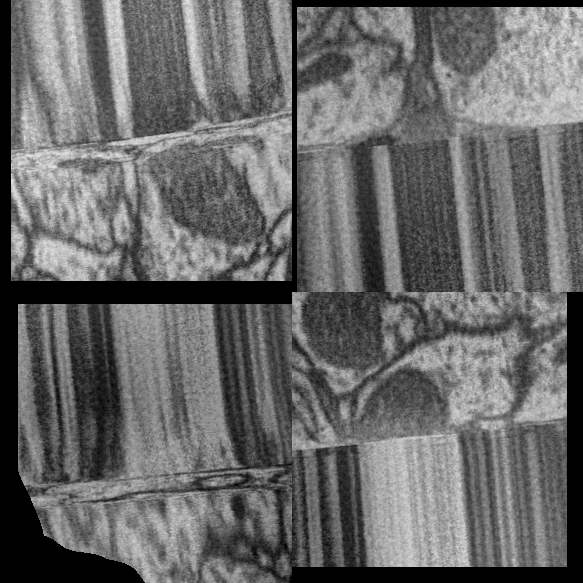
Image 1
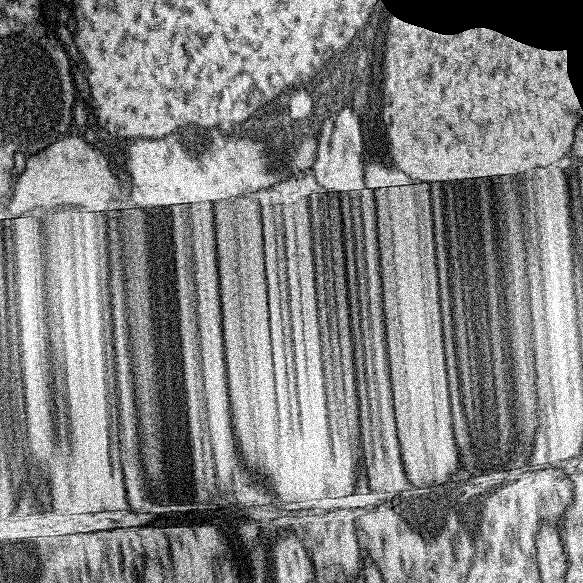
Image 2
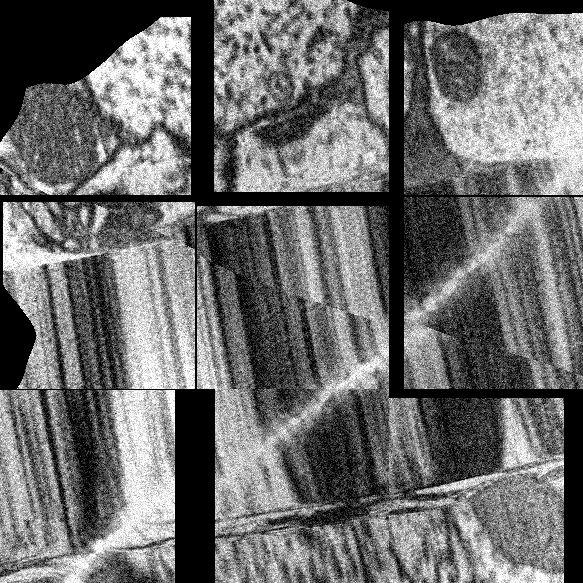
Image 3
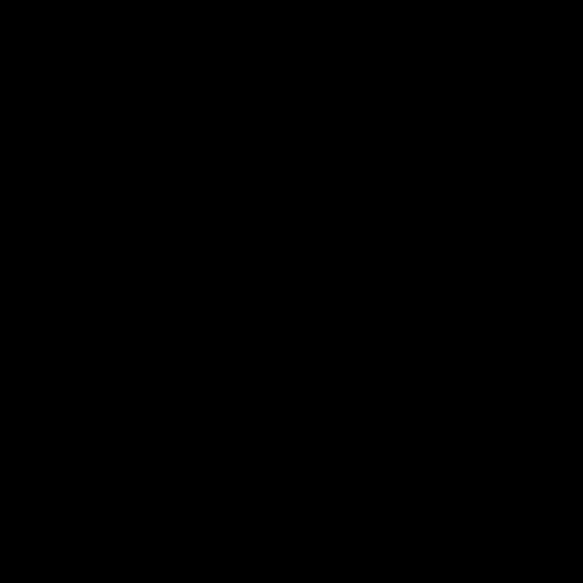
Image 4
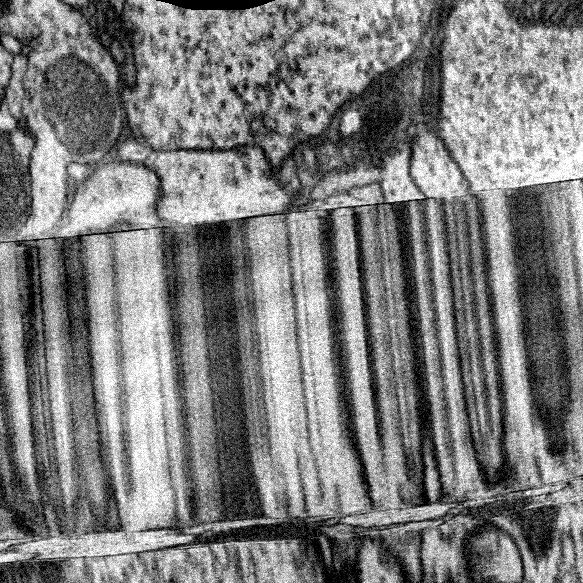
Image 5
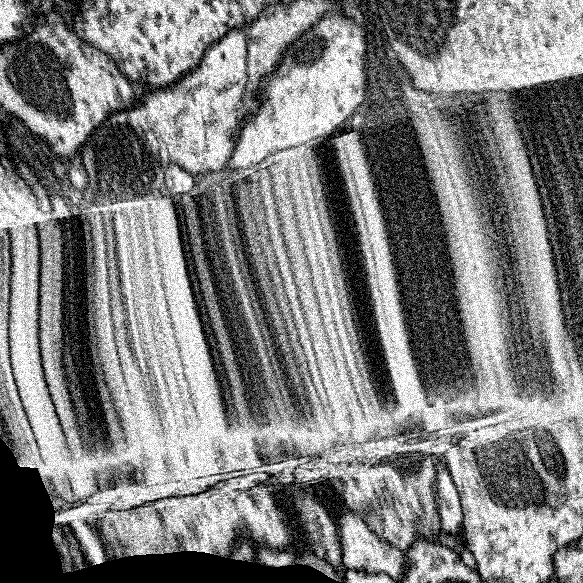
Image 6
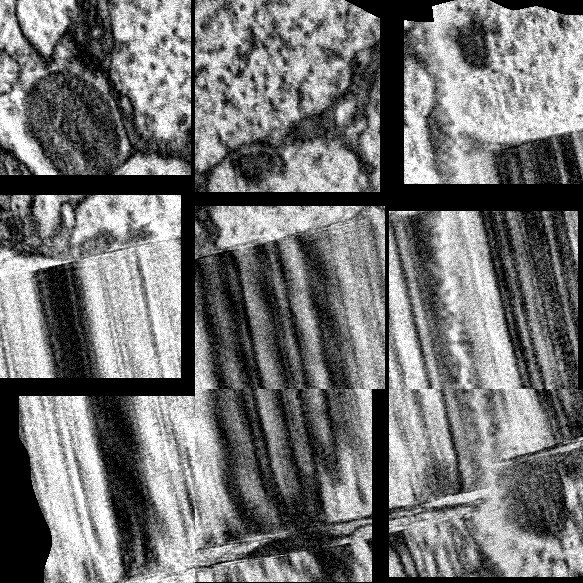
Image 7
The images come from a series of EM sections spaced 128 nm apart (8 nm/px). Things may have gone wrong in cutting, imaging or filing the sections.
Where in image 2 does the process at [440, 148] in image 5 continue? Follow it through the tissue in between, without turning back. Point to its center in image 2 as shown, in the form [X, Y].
[378, 175]

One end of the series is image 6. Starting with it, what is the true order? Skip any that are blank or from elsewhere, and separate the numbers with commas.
6, 1, 3, 7, 2, 5

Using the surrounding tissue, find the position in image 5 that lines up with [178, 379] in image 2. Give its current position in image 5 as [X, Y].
[245, 392]

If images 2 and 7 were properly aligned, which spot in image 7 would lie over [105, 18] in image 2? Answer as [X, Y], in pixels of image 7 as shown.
[140, 44]

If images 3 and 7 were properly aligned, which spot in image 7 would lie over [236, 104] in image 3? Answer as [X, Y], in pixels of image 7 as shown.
[231, 130]

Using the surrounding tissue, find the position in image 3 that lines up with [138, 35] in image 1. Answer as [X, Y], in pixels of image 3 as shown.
[484, 371]

